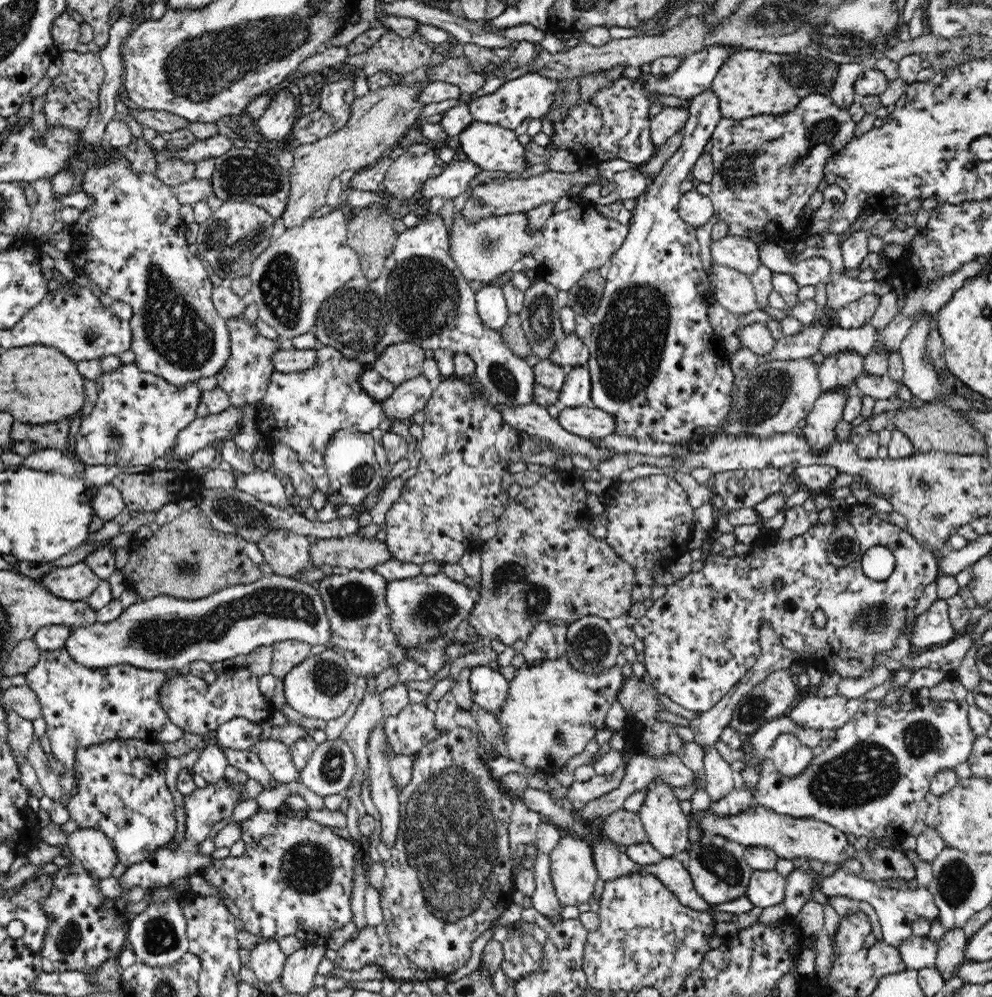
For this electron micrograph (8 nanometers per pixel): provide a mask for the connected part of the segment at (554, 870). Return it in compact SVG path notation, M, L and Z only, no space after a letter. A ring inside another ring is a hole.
M568 833L559 840L554 850L548 852L548 859L550 859L550 878L556 889L558 901L563 907L584 904L584 902L588 902L589 898L592 898L593 884L598 880L598 873L594 867L590 843L586 839Z

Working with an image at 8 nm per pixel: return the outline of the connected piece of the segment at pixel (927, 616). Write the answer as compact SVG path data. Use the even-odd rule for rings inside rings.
M939 597L915 618L915 624L912 644L918 649L928 650L937 644L946 645L959 634L950 622L948 603Z

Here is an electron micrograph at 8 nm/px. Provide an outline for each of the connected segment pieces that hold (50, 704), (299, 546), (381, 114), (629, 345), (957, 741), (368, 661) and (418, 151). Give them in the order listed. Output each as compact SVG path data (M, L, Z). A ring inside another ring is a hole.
M62 648L41 652L38 663L24 676L26 685L39 699L51 752L64 763L66 772L74 773L72 795L78 792L82 782L78 773L78 749L118 738L174 742L185 731L169 719L162 707L162 687L169 681L164 671L143 670L125 663L90 669L74 662Z
M272 528L254 543L263 555L263 561L269 564L274 574L290 577L296 572L303 572L303 578L306 582L310 583L314 579L313 576L316 575L317 568L310 565L310 553L308 553L310 542L305 533L298 534L296 531L285 528Z
M391 84L387 87L369 91L364 96L354 98L352 106L350 106L350 118L346 120L346 124L342 128L338 128L316 142L303 144L294 150L293 166L289 170L290 191L289 196L284 206L284 211L280 217L274 218L275 222L280 219L284 229L292 229L296 226L301 226L306 220L309 220L322 206L326 205L326 196L330 183L346 170L354 172L357 169L365 170L370 166L374 166L376 162L383 158L382 154L394 145L394 142L399 142L400 137L410 126L414 125L422 105L416 101L418 92L422 90L422 84L412 84L410 86L400 86Z
M712 89L705 90L702 94L699 94L697 97L694 97L691 101L691 105L689 107L689 114L688 118L685 123L685 127L683 128L683 141L681 142L680 148L678 151L662 166L662 169L658 171L658 174L654 175L654 179L646 188L646 191L637 199L636 206L633 210L633 216L631 218L629 224L629 234L624 239L622 246L619 246L619 249L611 256L610 266L608 270L607 279L605 279L605 288L601 296L601 301L599 307L596 309L596 312L591 316L591 321L593 323L592 326L592 334L591 340L587 344L588 347L588 362L587 362L587 369L590 373L590 400L592 404L596 408L600 408L600 410L610 414L610 416L614 417L614 422L616 422L616 426L614 426L614 435L622 436L624 438L632 438L636 442L662 442L663 444L670 444L670 445L684 445L684 446L691 446L692 437L697 435L697 437L702 437L703 435L715 435L715 431L718 429L718 426L722 423L722 420L726 417L726 414L730 411L730 392L732 392L732 369L730 368L729 360L729 353L726 351L726 348L722 346L722 338L716 335L716 332L710 327L710 323L708 322L708 315L706 310L708 310L709 305L715 302L715 295L713 294L712 284L709 277L709 272L704 270L704 266L702 265L702 260L700 259L700 244L698 243L697 236L696 236L696 229L692 226L687 225L684 223L684 220L680 217L678 213L679 203L681 200L681 193L680 191L680 184L687 179L691 179L691 171L692 168L696 165L696 162L701 158L703 154L704 147L706 146L706 142L710 140L714 128L716 128L716 124L718 124L718 120L723 116L720 114L720 101L718 101L718 97L714 95L714 91Z
M917 698L910 704L892 704L891 706L880 706L878 701L871 702L866 700L860 704L857 714L849 721L837 729L831 729L829 732L829 746L825 748L822 754L818 756L813 756L810 760L809 766L797 776L786 777L776 769L775 764L771 758L762 759L762 762L755 764L750 757L746 757L741 749L734 750L731 749L725 742L718 736L718 740L714 742L714 746L717 751L724 757L724 760L730 764L730 767L737 774L742 774L744 770L748 768L755 768L759 770L759 782L757 783L757 788L754 789L754 803L758 805L765 806L770 810L774 810L778 814L783 814L786 816L794 818L811 818L816 819L826 824L833 826L836 829L840 829L845 835L853 834L856 838L860 839L862 837L875 838L877 840L877 846L883 846L887 841L890 842L892 835L903 834L907 835L911 828L916 824L916 820L920 817L921 802L926 794L930 793L930 780L937 774L940 770L945 770L946 768L955 769L958 764L962 764L964 760L970 756L974 739L976 738L974 731L969 723L969 706L965 701L948 701L942 700L940 703L932 702L930 699Z
M372 569L347 570L346 573L323 576L319 580L318 593L322 597L333 637L329 648L346 659L352 673L358 677L377 677L387 667L399 665L406 657L426 665L431 674L437 673L446 662L444 648L453 644L448 638L436 638L424 642L420 648L405 650L388 624L388 607L384 603L387 580Z
M410 146L403 156L394 160L394 164L386 172L382 187L386 187L397 199L410 199L420 191L438 162L436 147Z

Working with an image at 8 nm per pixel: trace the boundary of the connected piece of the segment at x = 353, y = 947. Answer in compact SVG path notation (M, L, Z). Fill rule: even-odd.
M454 724L452 727L440 730L440 734L426 742L420 750L414 755L413 770L410 782L407 786L400 788L398 793L398 801L400 801L400 822L398 832L396 832L396 840L394 846L391 847L391 857L388 861L383 861L385 869L385 877L383 888L380 893L380 906L384 912L383 922L376 927L366 927L362 930L357 930L350 940L337 950L334 963L344 970L354 970L358 972L360 968L364 968L366 964L376 964L385 971L387 977L396 978L406 981L429 981L434 979L442 979L458 970L466 964L466 961L472 956L472 942L488 928L492 927L493 923L504 914L504 910L512 904L512 893L515 888L514 875L512 870L517 864L516 858L513 857L509 845L509 824L510 817L513 811L513 797L508 790L505 790L500 780L492 776L490 768L486 766L485 761L480 757L477 751L479 746L479 734L474 733L461 725Z

